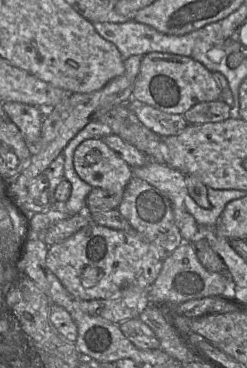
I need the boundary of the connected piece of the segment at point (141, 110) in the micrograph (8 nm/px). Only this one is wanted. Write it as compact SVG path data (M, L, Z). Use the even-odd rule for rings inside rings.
M131 99L128 107L142 125L160 137L176 135L188 125L182 114L166 113L137 100Z

